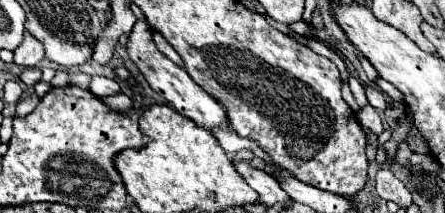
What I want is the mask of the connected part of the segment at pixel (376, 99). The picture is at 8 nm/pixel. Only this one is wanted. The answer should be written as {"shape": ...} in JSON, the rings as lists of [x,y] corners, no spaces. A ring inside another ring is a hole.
{"shape":[[[366,87],[366,95],[368,95],[368,103],[370,103],[374,109],[380,109],[380,111],[386,109],[386,99],[384,99],[382,91],[378,91],[378,89],[374,89],[374,87]]]}

